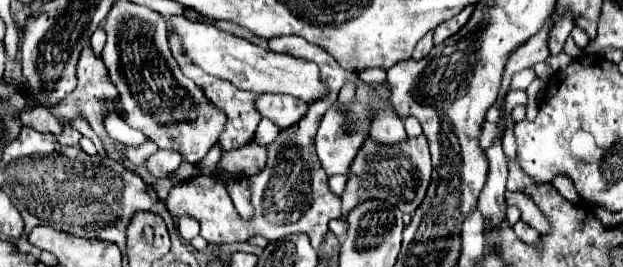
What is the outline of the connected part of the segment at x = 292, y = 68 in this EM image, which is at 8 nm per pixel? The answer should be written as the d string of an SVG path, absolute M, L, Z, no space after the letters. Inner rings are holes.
M172 16L168 18L168 24L182 38L184 42L182 46L188 52L188 58L192 58L196 66L200 66L204 72L212 76L232 82L234 86L238 86L238 90L250 90L256 94L264 94L264 92L290 94L304 102L322 100L330 92L328 86L322 82L320 70L314 62L300 60L290 54L276 54L268 48L254 46L248 40L222 32L208 22L188 22L184 16Z

